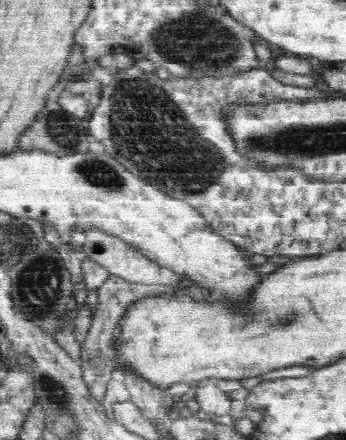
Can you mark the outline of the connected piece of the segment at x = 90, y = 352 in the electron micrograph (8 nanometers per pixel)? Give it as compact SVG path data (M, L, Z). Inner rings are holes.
M110 275L102 286L99 286L93 294L97 298L96 314L92 318L92 326L90 326L90 332L88 332L88 338L84 340L82 344L82 362L80 364L83 368L84 380L87 381L89 386L89 392L91 396L102 400L104 398L104 390L106 385L110 382L110 374L114 372L114 362L112 362L112 334L114 334L114 328L118 326L118 320L122 318L126 306L136 300L142 298L142 296L150 296L152 292L156 294L162 294L163 287L159 285L145 285L128 282L123 278L116 275Z

